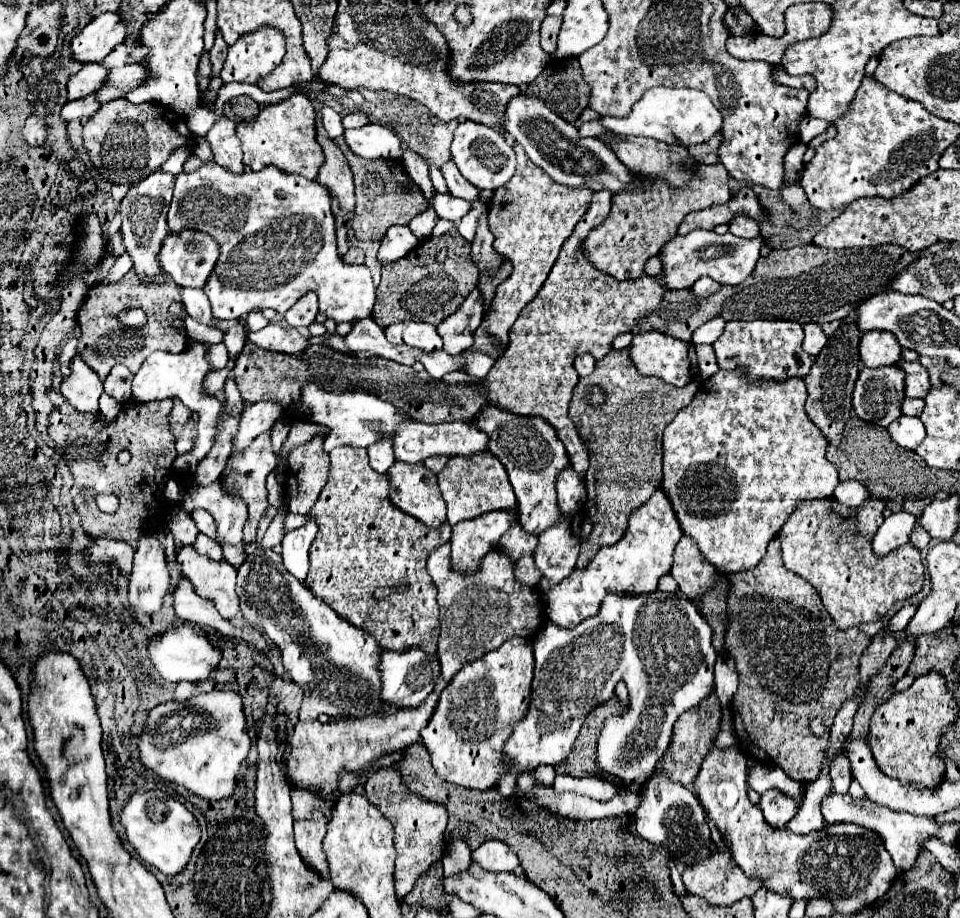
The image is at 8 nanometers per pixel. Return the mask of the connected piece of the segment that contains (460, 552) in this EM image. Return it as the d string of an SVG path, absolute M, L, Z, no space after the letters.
M490 511L482 517L462 521L452 527L452 563L462 573L472 573L484 553L498 545L498 539L518 521L516 513Z

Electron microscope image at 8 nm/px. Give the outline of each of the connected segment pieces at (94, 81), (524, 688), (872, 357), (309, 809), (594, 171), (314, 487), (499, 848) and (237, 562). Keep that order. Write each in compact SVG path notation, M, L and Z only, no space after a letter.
M86 63L74 77L68 79L68 101L82 99L94 93L106 79L106 69L98 63Z
M522 637L506 641L500 649L486 653L486 657L480 657L478 661L466 665L460 673L456 673L456 677L442 691L430 723L420 731L422 743L426 745L432 757L432 765L444 781L478 791L486 791L498 785L498 777L502 777L502 765L498 765L498 757L502 755L502 745L506 745L510 733L514 731L514 721L526 717L526 709L530 707L532 679L534 679L532 643Z
M870 331L862 335L860 341L860 359L868 367L882 367L900 361L902 347L892 333L886 331Z
M292 787L292 809L296 819L310 817L314 809L322 809L322 813L326 813L326 819L330 819L334 805L330 805L330 801L318 801L318 797L314 797L314 793L306 793L306 789Z
M522 93L510 99L506 109L506 133L524 147L532 163L544 169L560 185L586 185L592 191L610 189L610 193L614 195L636 187L634 173L630 173L630 169L626 169L626 165L622 165L622 161L614 157L614 151L610 147L606 147L598 139L580 137L574 125L552 113L546 103L536 97L528 97L526 93Z
M318 437L290 453L290 471L286 475L286 507L290 513L308 513L326 485L330 459L322 443L324 437Z
M488 839L478 849L472 851L472 861L486 871L514 871L518 867L518 857L508 849L504 841Z
M240 543L238 547L234 545L228 545L228 547L222 547L222 553L224 553L224 559L228 561L228 563L232 563L234 567L240 567L242 565L242 561L246 559L246 553L244 553L244 547L246 547L246 543Z

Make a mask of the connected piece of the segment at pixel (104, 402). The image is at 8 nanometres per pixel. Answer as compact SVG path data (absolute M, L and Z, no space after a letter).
M102 395L100 397L100 415L104 421L112 421L116 419L116 415L120 413L120 405L110 397L110 395Z

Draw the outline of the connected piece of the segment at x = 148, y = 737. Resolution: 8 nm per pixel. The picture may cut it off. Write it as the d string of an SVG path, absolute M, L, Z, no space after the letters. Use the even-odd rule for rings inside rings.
M218 689L216 693L200 693L184 703L160 703L148 713L144 731L138 739L140 761L146 769L154 771L164 781L178 783L210 801L232 795L240 763L246 759L248 749L250 737L246 733L242 699L234 691ZM186 713L192 713L194 717L202 719L202 725L194 727L192 733L186 733L180 727L180 721L186 717Z

